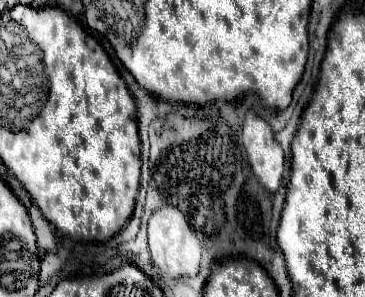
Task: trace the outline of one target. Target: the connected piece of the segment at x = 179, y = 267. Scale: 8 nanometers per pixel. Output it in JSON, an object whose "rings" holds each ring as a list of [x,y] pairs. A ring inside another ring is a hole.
{"rings":[[[161,206],[153,212],[149,220],[149,250],[151,260],[159,268],[161,276],[167,278],[181,278],[181,276],[197,276],[199,262],[201,262],[201,244],[195,236],[195,230],[189,226],[187,218],[179,208]]]}

